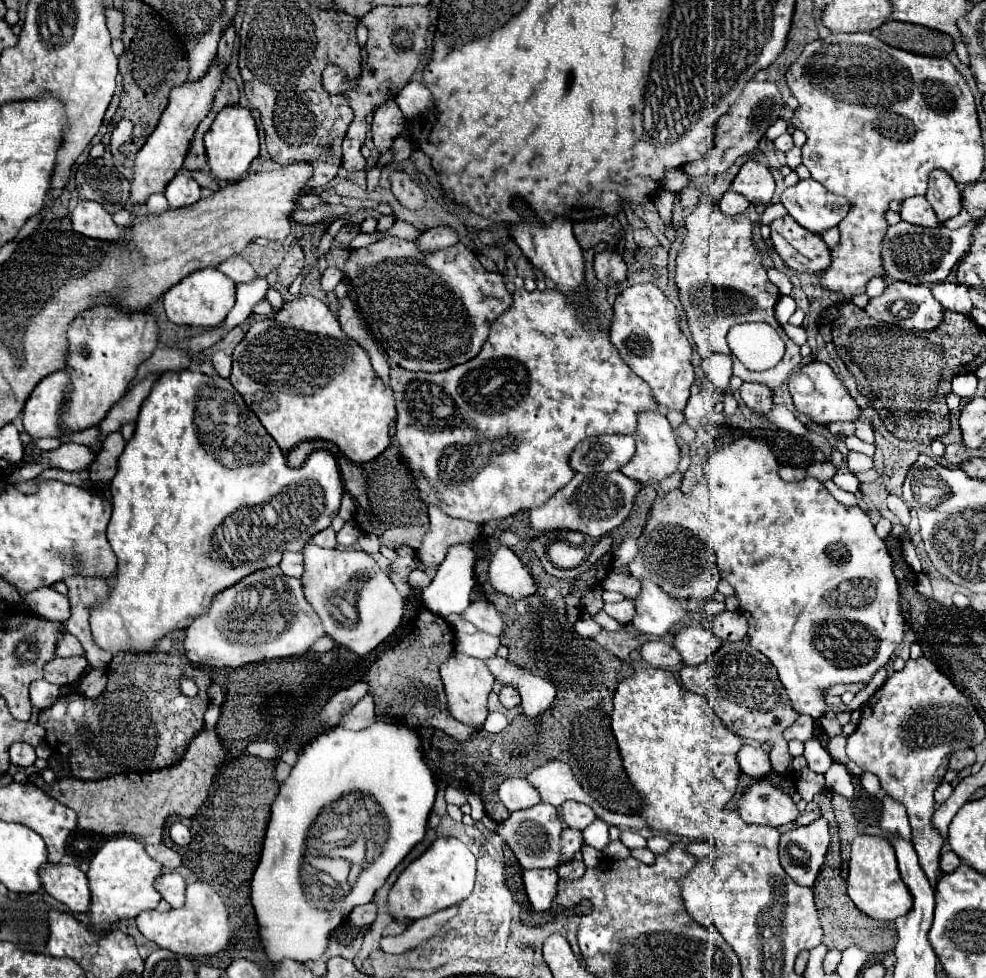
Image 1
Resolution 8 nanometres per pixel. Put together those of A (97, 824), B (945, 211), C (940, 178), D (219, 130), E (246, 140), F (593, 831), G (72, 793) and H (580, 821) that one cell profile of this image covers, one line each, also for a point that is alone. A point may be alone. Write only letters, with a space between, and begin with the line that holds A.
A G
B C
D E
F
H

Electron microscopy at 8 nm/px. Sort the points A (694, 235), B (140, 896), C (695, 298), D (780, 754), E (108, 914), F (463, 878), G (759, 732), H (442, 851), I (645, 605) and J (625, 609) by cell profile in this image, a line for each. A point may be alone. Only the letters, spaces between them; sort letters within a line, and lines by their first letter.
A C
B E
D G
F H
I
J

